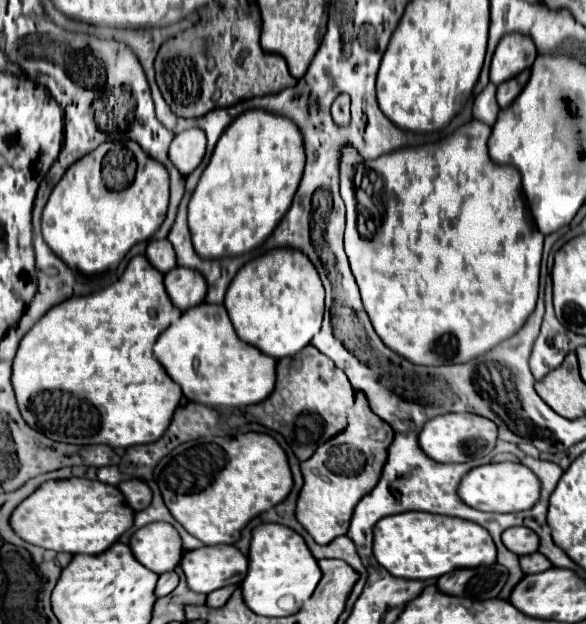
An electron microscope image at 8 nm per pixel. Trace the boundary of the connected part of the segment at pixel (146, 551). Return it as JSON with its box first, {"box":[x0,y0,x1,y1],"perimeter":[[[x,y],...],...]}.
{"box":[130,523,182,575],"perimeter":[[[150,523],[150,525],[142,527],[142,529],[138,529],[130,537],[130,549],[132,549],[132,555],[136,557],[136,561],[144,563],[146,569],[154,571],[156,575],[172,571],[180,563],[180,557],[182,557],[180,535],[170,523]]]}

